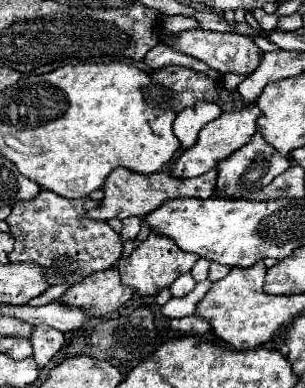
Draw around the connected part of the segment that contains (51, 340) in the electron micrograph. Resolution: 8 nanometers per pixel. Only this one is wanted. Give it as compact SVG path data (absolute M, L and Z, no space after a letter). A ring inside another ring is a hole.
M36 326L30 336L30 342L34 346L34 360L38 362L38 366L46 366L50 358L62 348L64 334L50 326Z

